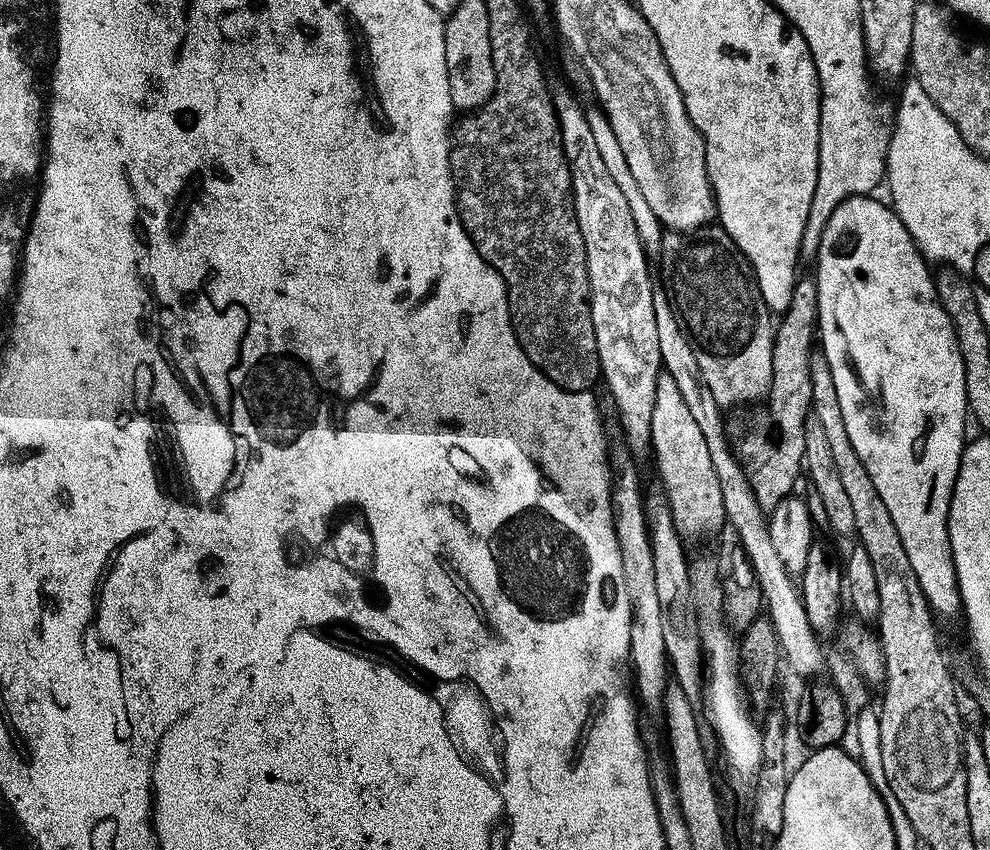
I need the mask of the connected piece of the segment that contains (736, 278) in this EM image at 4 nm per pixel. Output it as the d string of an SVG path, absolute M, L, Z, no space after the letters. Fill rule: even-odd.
M705 226L695 232L665 231L660 243L660 280L669 298L669 306L676 315L678 326L689 340L696 371L709 388L714 402L721 410L736 408L739 404L763 401L772 387L772 350L776 341L774 316L769 312L750 262L742 250L719 226Z

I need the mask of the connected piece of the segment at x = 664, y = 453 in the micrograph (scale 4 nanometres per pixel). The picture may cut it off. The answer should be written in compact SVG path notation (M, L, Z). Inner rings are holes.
M661 371L656 382L656 396L651 422L652 458L667 496L673 524L683 539L717 533L726 522L722 490L712 467L706 438L690 408L682 400L676 382L668 372Z

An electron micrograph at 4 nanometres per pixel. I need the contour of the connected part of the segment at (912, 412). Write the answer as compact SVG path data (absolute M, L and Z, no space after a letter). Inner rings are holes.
M875 195L851 196L846 198L830 214L830 222L826 222L826 230L822 230L822 242L815 245L816 272L814 279L818 290L818 344L822 347L822 355L830 366L830 374L834 374L834 387L838 390L838 406L842 406L842 418L846 421L846 434L850 434L850 442L862 458L862 466L870 474L878 495L890 510L890 519L894 522L894 530L898 530L898 538L902 538L902 547L906 549L906 558L910 558L910 566L918 578L918 586L922 586L922 594L932 607L933 613L941 621L959 617L962 612L960 603L960 587L956 577L956 567L952 557L952 543L948 533L948 515L952 505L952 491L960 469L960 455L966 447L964 440L964 423L969 423L970 413L966 402L966 374L962 370L962 354L958 354L958 342L952 333L950 318L946 318L946 310L942 310L940 300L936 296L936 282L933 273L928 273L929 261L925 259L912 240L896 213L887 203L875 200Z

